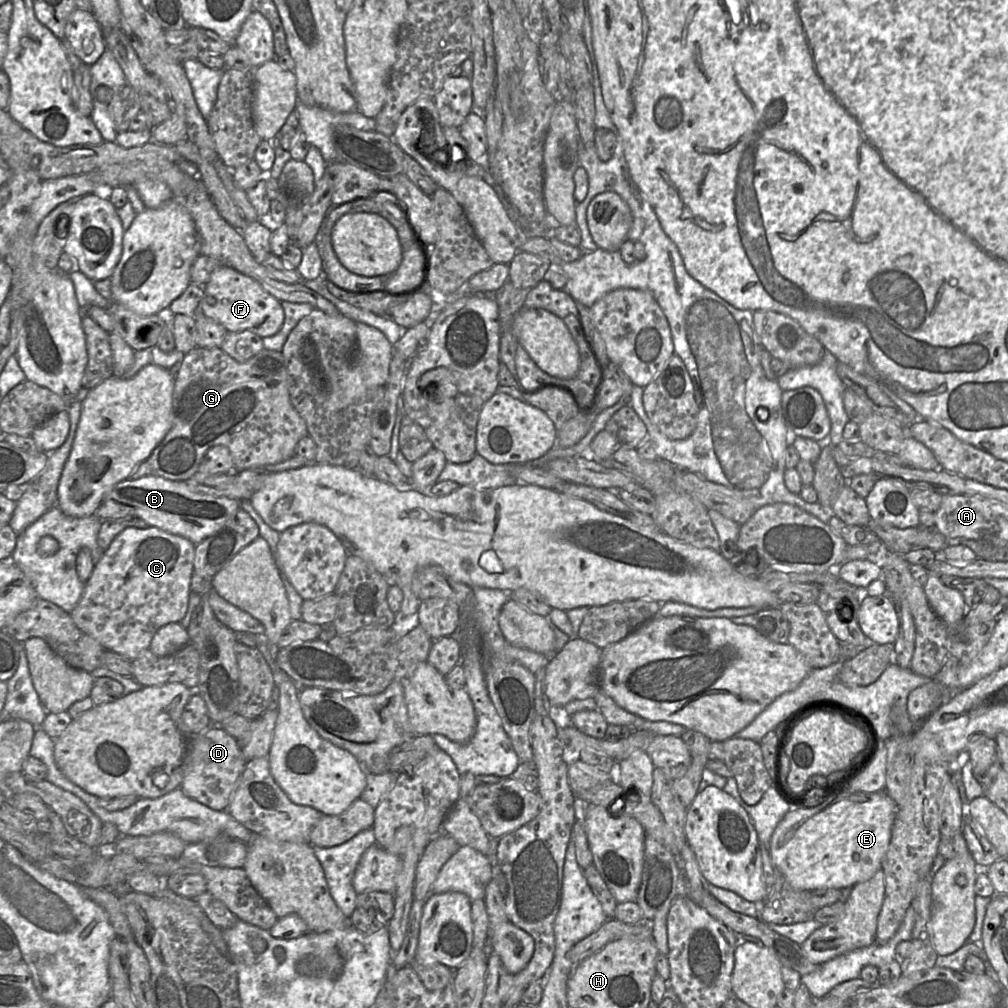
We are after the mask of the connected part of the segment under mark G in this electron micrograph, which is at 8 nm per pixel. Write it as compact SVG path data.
M195 347L185 354L175 375L172 409L170 431L129 479L160 476L186 481L198 471L208 449L216 445L230 450L239 472L277 464L296 455L298 442L308 435L305 421L290 401L284 357L267 349L239 363L220 347Z

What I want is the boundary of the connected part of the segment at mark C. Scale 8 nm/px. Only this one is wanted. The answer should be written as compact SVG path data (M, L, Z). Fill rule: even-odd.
M153 526L145 529L125 529L103 552L86 581L81 599L69 613L74 623L97 640L105 650L117 652L134 660L141 651L149 649L158 629L168 623L180 623L185 616L191 593L191 578L194 574L195 546L182 536Z

